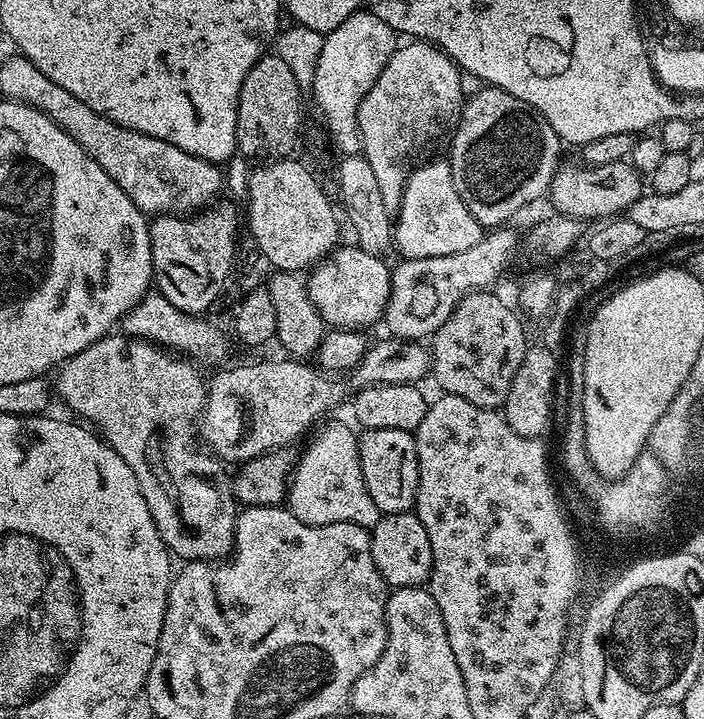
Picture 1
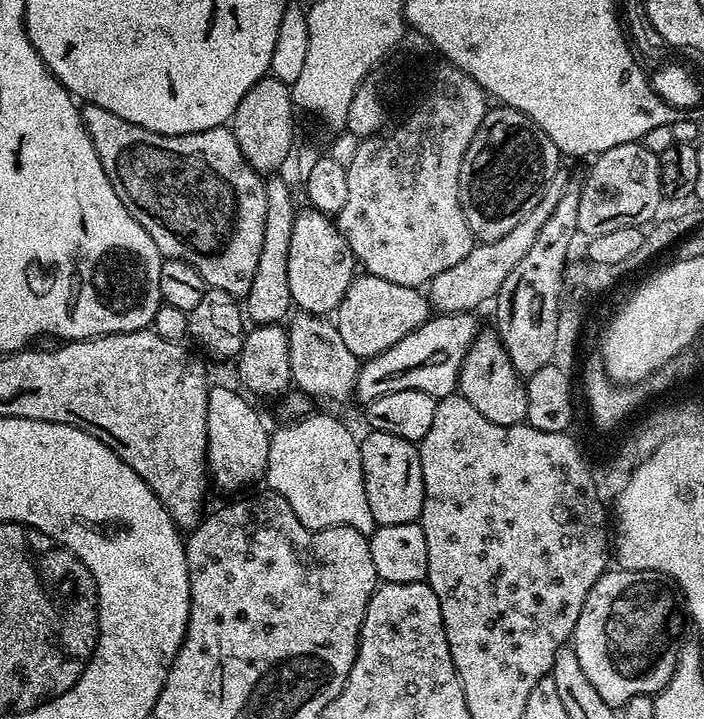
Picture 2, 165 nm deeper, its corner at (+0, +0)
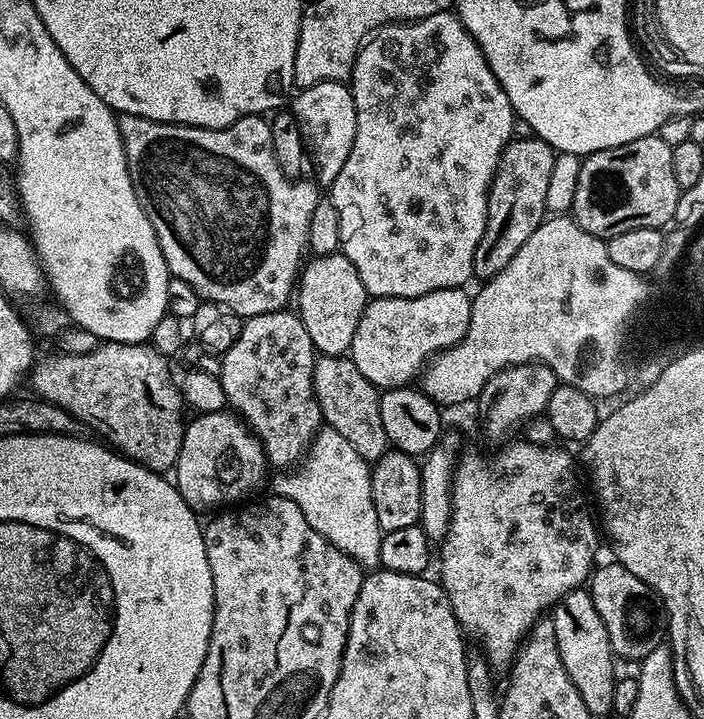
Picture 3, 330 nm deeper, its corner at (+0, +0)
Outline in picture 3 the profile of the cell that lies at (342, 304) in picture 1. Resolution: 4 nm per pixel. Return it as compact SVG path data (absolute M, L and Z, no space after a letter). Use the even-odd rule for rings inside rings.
M463 287L443 288L414 298L378 296L369 299L362 318L358 318L358 330L354 330L350 349L350 359L359 373L377 390L411 385L433 356L454 346L466 334L472 296L464 291Z

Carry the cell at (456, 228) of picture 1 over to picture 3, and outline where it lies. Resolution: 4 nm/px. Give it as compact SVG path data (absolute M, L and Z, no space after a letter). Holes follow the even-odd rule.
M455 11L430 14L430 18L409 20L385 24L377 28L360 46L360 52L352 67L350 87L353 94L354 108L357 111L357 129L349 158L343 163L338 178L330 187L332 204L336 207L336 224L340 227L339 251L350 262L354 262L354 270L358 270L358 278L362 278L362 286L366 286L369 297L397 296L398 298L414 298L422 294L430 294L443 288L459 288L473 279L472 263L474 250L478 250L478 242L482 242L486 222L488 221L488 188L492 185L492 175L500 164L500 155L504 147L513 139L512 127L517 115L512 111L510 98L506 98L506 90L494 78L478 42L462 26Z

